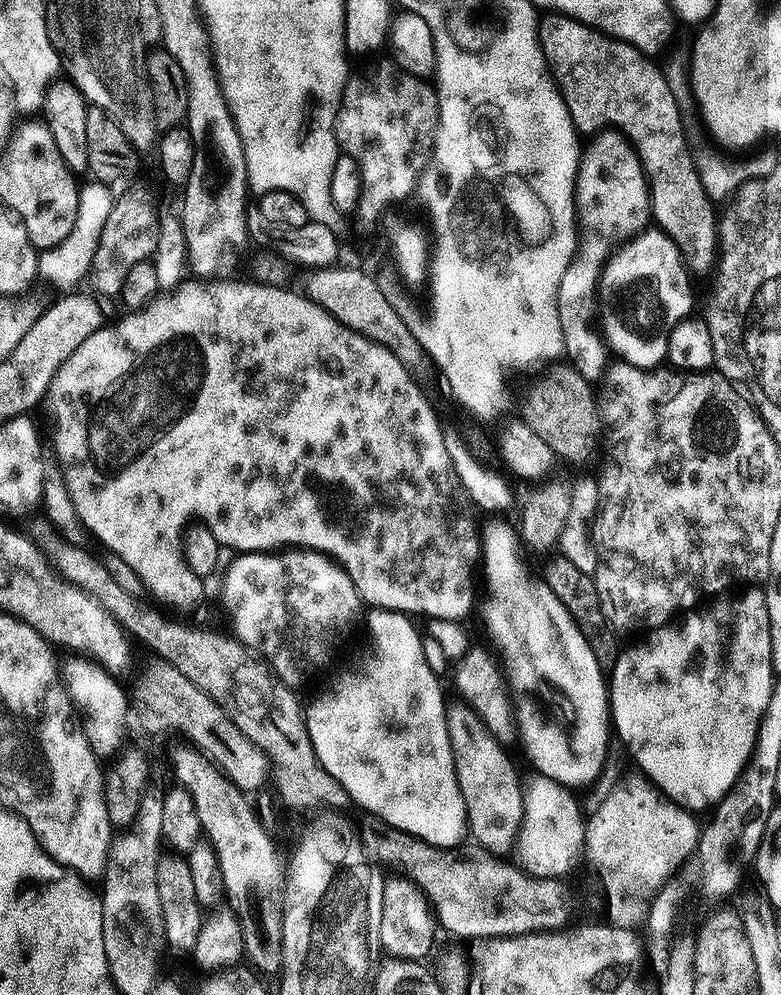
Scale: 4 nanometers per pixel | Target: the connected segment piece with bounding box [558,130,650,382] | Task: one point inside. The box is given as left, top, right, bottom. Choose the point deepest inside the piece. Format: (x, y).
(612, 207)

